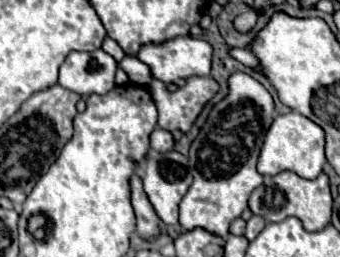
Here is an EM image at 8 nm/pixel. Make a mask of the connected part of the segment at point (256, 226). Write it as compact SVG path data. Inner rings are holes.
M253 215L249 221L247 221L247 231L245 231L245 237L249 239L249 241L253 241L261 231L263 231L263 227L265 227L265 219L263 217L259 217L259 215Z

